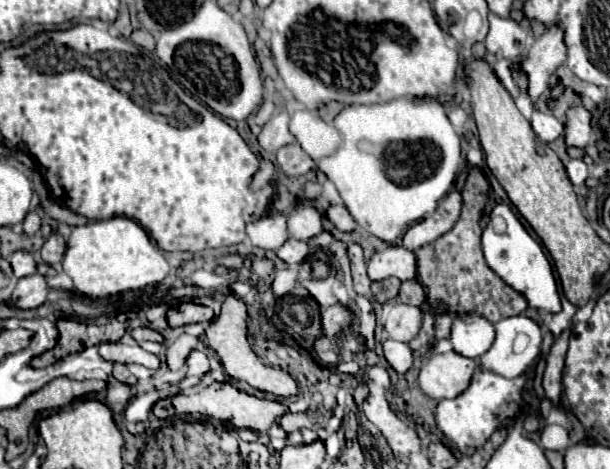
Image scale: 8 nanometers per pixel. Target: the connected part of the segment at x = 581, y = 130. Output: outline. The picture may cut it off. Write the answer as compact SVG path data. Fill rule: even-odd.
M575 105L565 113L565 117L565 145L585 147L591 139L591 113L585 107Z

